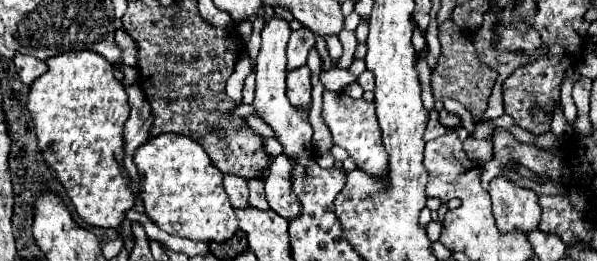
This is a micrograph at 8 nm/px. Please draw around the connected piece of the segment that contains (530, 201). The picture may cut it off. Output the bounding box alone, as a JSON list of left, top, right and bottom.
[489,177,541,233]

